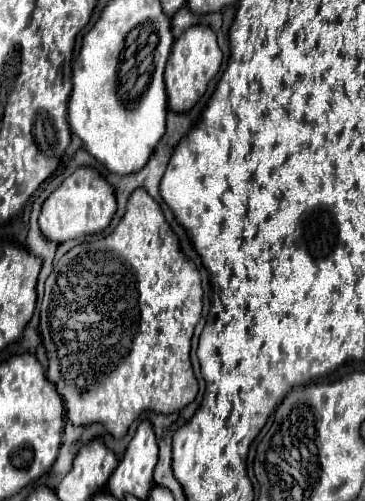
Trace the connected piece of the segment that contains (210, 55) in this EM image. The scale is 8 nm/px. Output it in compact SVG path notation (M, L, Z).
M204 25L190 27L174 43L166 71L164 71L164 83L166 83L166 95L168 95L170 109L178 113L190 111L200 101L200 97L206 93L208 83L220 71L220 63L222 63L222 51L216 43L216 33Z

